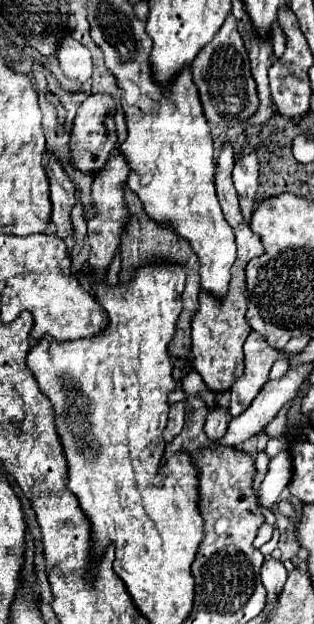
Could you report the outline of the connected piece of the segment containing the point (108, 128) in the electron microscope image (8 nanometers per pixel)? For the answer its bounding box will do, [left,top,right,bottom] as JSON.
[71,93,117,173]

